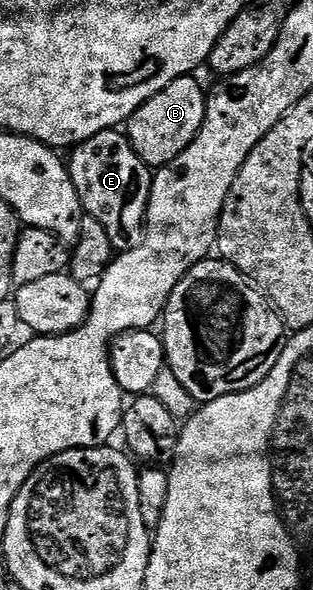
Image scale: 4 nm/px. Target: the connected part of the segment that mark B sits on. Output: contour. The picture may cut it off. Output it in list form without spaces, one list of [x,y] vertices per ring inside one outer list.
[[[188,76],[173,80],[169,88],[161,88],[157,96],[145,100],[137,112],[128,118],[125,123],[125,133],[131,140],[131,146],[137,152],[137,156],[146,166],[158,168],[169,164],[197,136],[201,124],[205,120],[207,111],[207,94],[205,86],[198,82],[198,77]]]

